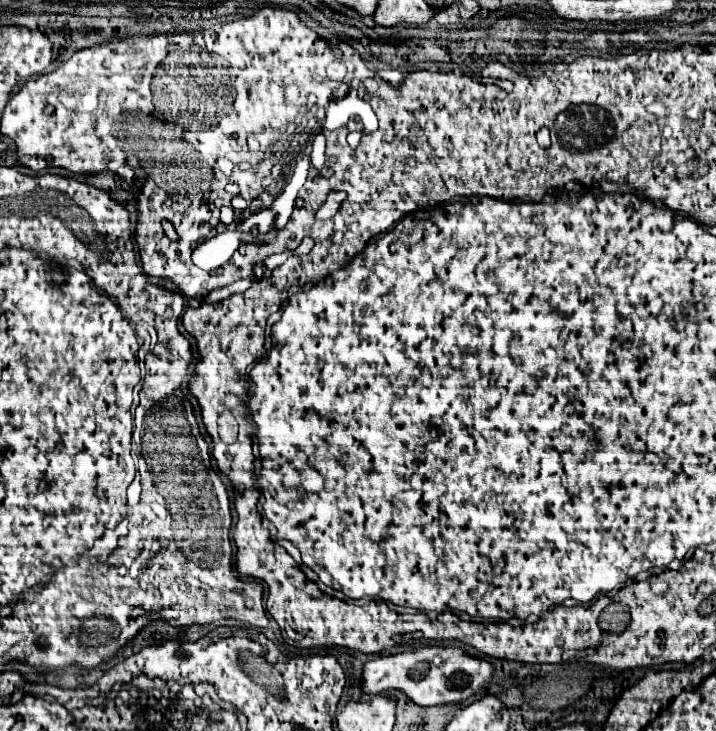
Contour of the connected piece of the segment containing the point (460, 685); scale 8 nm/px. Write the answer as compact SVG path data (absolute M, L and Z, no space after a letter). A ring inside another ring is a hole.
M426 646L416 648L404 654L380 656L368 660L362 666L360 688L364 694L382 694L388 690L404 692L418 706L440 706L454 704L470 698L470 694L480 692L492 678L492 664L480 658L472 658L464 654L460 648L442 648L442 646Z

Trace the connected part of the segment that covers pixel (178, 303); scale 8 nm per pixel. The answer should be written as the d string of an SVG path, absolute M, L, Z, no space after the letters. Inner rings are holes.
M150 284L150 290L144 290L142 294L150 294L150 302L154 302L154 314L182 314L184 298L178 292Z

